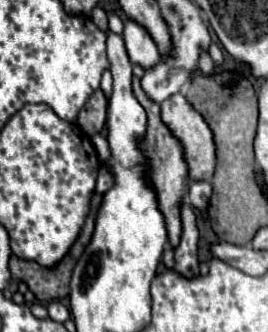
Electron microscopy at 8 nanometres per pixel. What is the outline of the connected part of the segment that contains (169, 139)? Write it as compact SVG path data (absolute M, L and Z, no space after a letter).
M133 77L133 79L135 79L137 99L145 107L147 119L149 119L149 127L147 127L147 135L145 135L145 145L143 147L145 147L145 153L149 157L149 163L151 163L151 171L149 171L151 183L157 189L159 209L165 215L165 221L167 221L169 243L173 247L177 247L179 237L181 237L181 205L183 205L183 199L187 195L187 183L191 181L189 179L189 167L187 167L187 161L183 159L183 145L179 143L179 139L175 139L175 135L171 135L171 129L161 121L159 105L155 101L147 99L147 93L141 89L141 79L139 77Z

